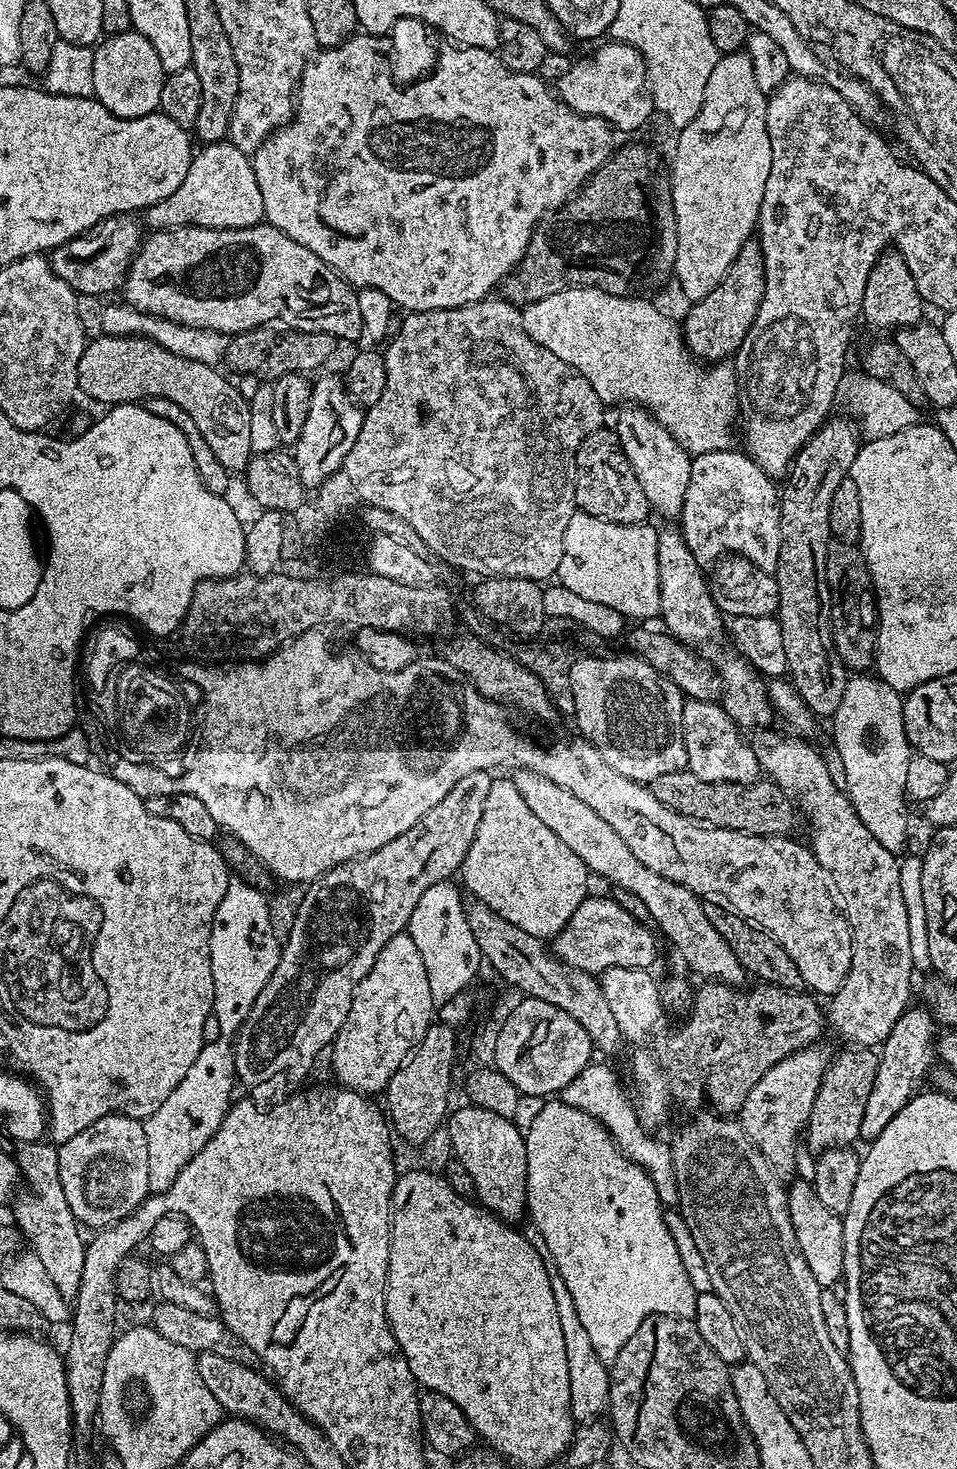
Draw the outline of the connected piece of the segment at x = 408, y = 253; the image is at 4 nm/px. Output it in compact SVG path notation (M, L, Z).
M353 34L344 40L338 46L333 48L320 48L309 59L307 66L302 70L300 75L300 85L296 87L294 97L294 111L292 119L288 123L279 128L277 132L272 133L266 142L262 142L262 146L258 151L251 153L250 159L252 169L258 178L258 190L262 190L262 206L264 207L264 220L267 223L273 224L278 230L282 230L282 234L286 234L290 238L294 238L294 242L298 242L298 246L306 246L306 250L310 250L314 254L318 254L318 258L322 258L322 262L326 262L332 268L336 269L349 284L357 289L362 288L377 288L382 290L382 294L386 294L391 298L393 305L397 309L404 308L405 313L410 312L425 312L426 310L446 310L447 308L457 308L466 304L473 304L479 300L489 299L493 295L492 292L501 287L504 283L505 276L516 269L520 264L520 259L523 258L525 250L528 248L528 242L532 237L532 232L536 229L536 225L541 220L547 217L548 213L560 208L563 204L567 204L570 197L581 186L584 185L593 174L595 174L602 165L607 162L608 157L614 151L612 145L612 136L614 137L614 129L612 125L607 124L602 118L597 116L579 116L570 106L566 106L566 102L561 100L555 91L552 92L547 83L541 80L539 75L531 72L515 72L510 70L502 63L499 55L495 51L486 48L465 48L463 46L448 46L452 48L441 47L438 52L438 63L433 67L432 71L427 76L423 77L428 84L428 90L409 90L407 86L401 86L396 83L395 86L382 86L382 72L370 72L370 35Z

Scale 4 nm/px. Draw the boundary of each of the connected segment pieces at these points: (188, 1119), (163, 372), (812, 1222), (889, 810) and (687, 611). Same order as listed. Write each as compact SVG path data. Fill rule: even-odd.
M232 878L228 881L228 889L218 902L218 910L214 914L214 922L210 930L210 970L214 974L214 1002L212 1010L215 1016L216 1024L220 1027L220 1036L217 1040L209 1039L205 1043L203 1050L194 1058L194 1066L186 1070L186 1078L174 1086L170 1098L154 1110L154 1114L144 1117L144 1133L146 1134L146 1151L150 1158L150 1186L149 1193L164 1192L178 1178L178 1170L186 1166L214 1138L218 1126L226 1118L229 1108L234 1103L232 1091L238 1088L236 1078L236 1067L234 1066L234 1050L232 1049L236 1033L240 1030L240 1023L250 1014L258 994L262 994L262 986L274 974L274 970L280 961L280 949L282 947L281 937L276 937L276 932L272 929L272 912L268 909L268 900L263 891L247 884L244 879Z
M98 336L89 339L84 346L84 353L78 362L77 382L79 391L107 406L132 406L144 402L147 396L157 396L160 400L169 400L181 408L184 416L194 418L194 426L198 426L202 438L206 438L210 450L214 450L214 458L228 468L229 473L243 473L248 460L254 455L250 446L250 404L230 381L224 380L219 367L190 362L190 358L178 358L178 354L170 354L170 350L162 350L158 342L147 340L145 336Z
M807 1179L796 1180L787 1185L788 1213L794 1226L794 1238L798 1238L798 1250L810 1266L810 1274L820 1283L821 1289L828 1290L839 1285L844 1279L844 1221L834 1210L826 1210L818 1194Z
M852 674L842 694L835 716L831 717L832 740L844 767L842 784L848 801L854 806L862 826L897 854L908 844L908 808L906 803L906 766L913 751L904 733L901 693L895 692L875 674Z
M661 527L656 533L656 542L658 544L658 578L660 579L658 616L659 619L664 619L663 627L671 636L686 645L695 646L697 649L709 647L706 650L700 650L703 650L704 659L712 665L718 677L719 703L724 713L735 721L737 729L766 727L771 720L774 720L774 713L768 702L768 689L760 673L735 651L727 652L726 649L712 644L719 638L720 628L722 632L722 613L720 607L714 602L705 571L686 546L683 531L679 527L664 529Z

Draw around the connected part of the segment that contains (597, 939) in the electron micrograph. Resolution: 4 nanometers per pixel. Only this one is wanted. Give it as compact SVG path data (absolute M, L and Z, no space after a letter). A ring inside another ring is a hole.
M589 895L578 906L578 910L570 914L554 938L554 954L562 962L593 974L608 968L651 969L656 960L654 932L631 917L614 899L604 896Z

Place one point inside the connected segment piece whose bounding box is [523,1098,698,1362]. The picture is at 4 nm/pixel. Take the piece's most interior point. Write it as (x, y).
(600, 1216)

